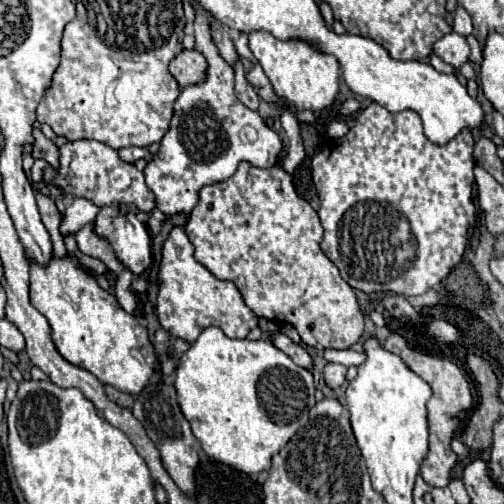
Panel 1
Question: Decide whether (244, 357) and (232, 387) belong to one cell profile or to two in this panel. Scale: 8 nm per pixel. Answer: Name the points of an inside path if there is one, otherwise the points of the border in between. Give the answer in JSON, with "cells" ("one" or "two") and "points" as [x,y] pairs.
{"cells":"one","points":[[235,371]]}

